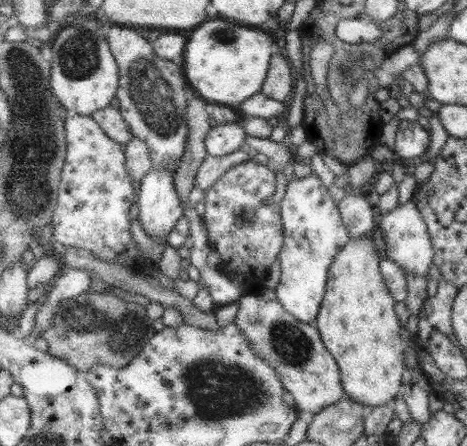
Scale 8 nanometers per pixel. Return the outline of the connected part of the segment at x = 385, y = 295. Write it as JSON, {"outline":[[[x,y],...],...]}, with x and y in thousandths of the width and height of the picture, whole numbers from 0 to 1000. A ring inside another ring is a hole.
{"outline":[[[803,525],[797,531],[749,536],[722,563],[704,599],[698,655],[675,717],[675,731],[687,751],[692,774],[726,818],[741,888],[786,913],[839,906],[850,883],[859,879],[872,830],[863,796],[869,785],[867,747],[842,693],[848,673],[837,664],[833,643],[812,605],[812,592],[818,585],[812,576],[814,552],[809,525]]]}

